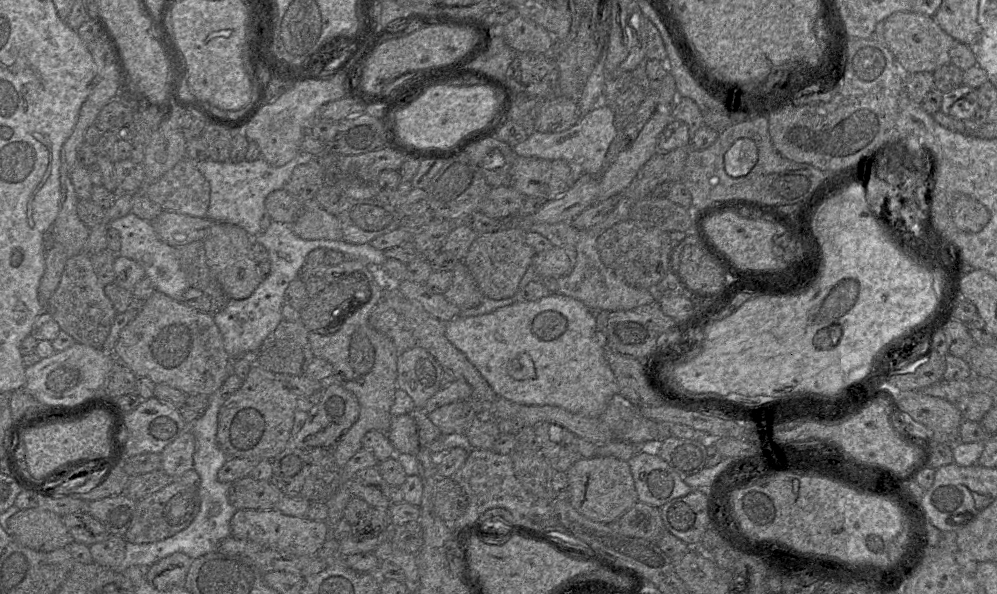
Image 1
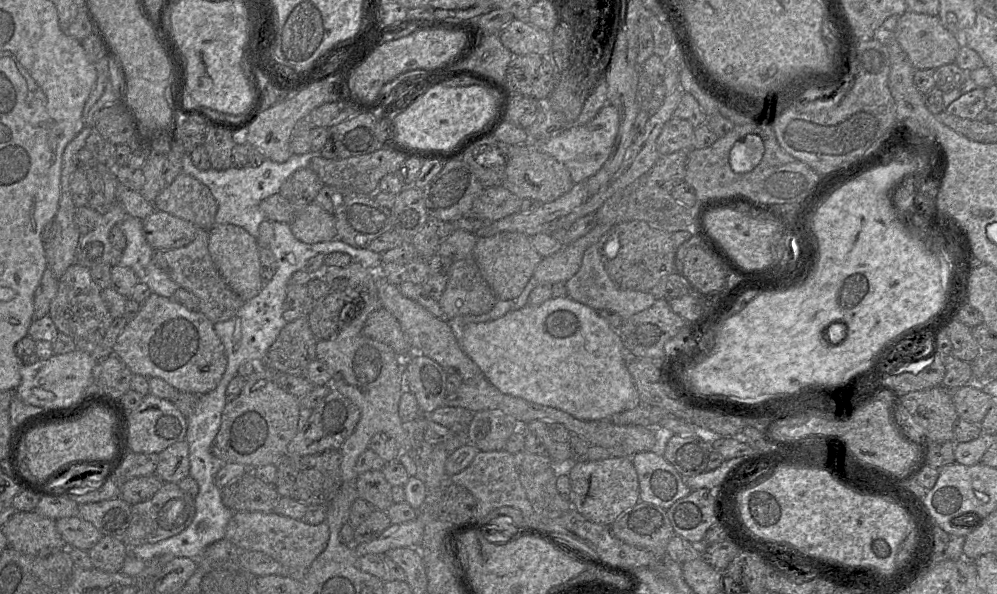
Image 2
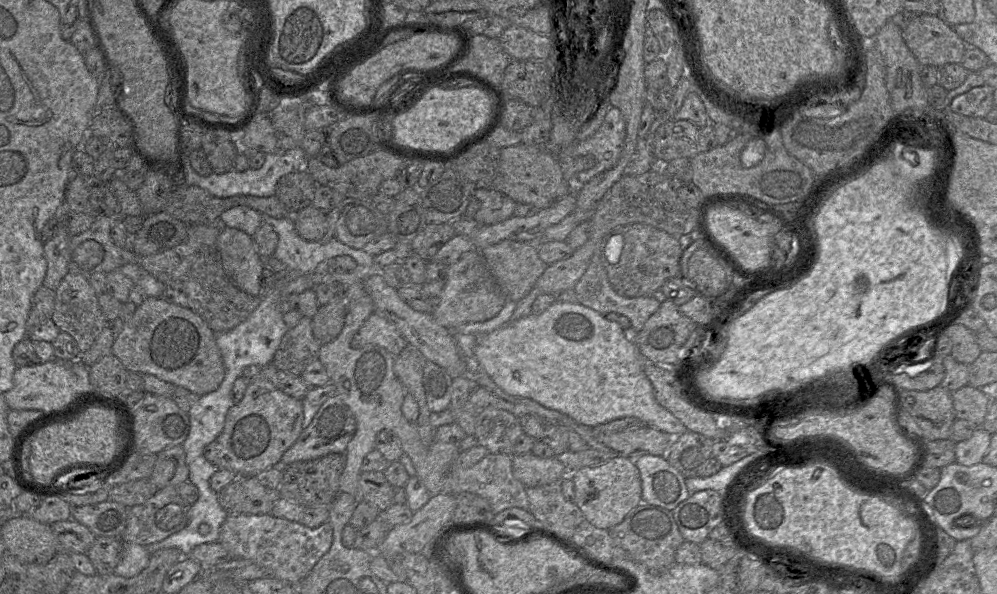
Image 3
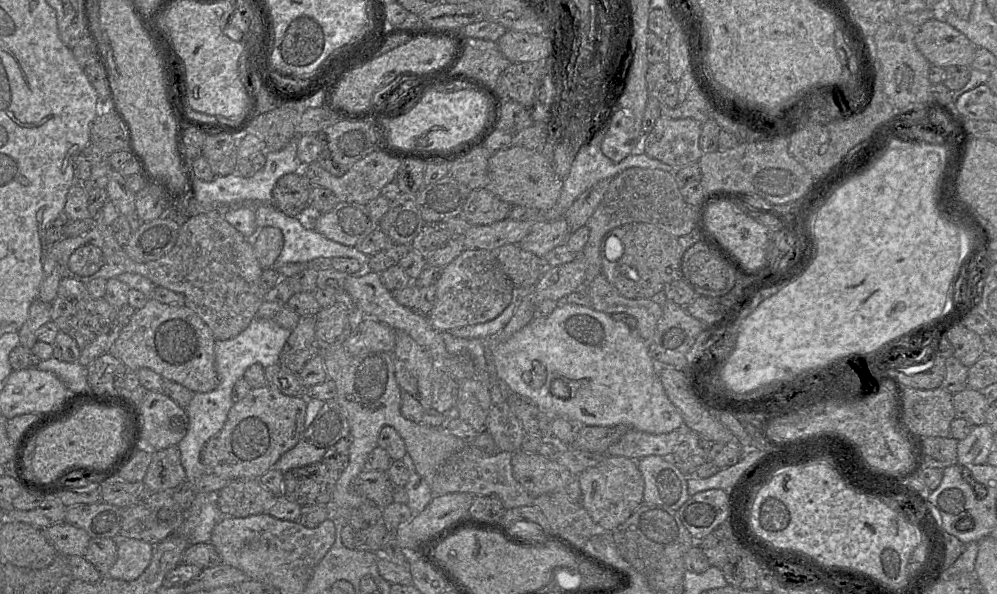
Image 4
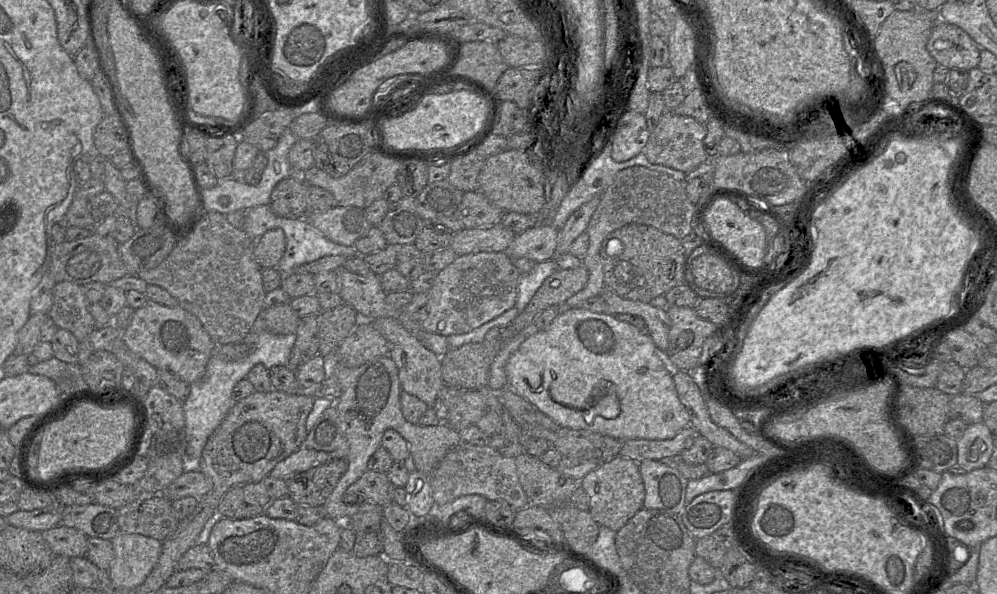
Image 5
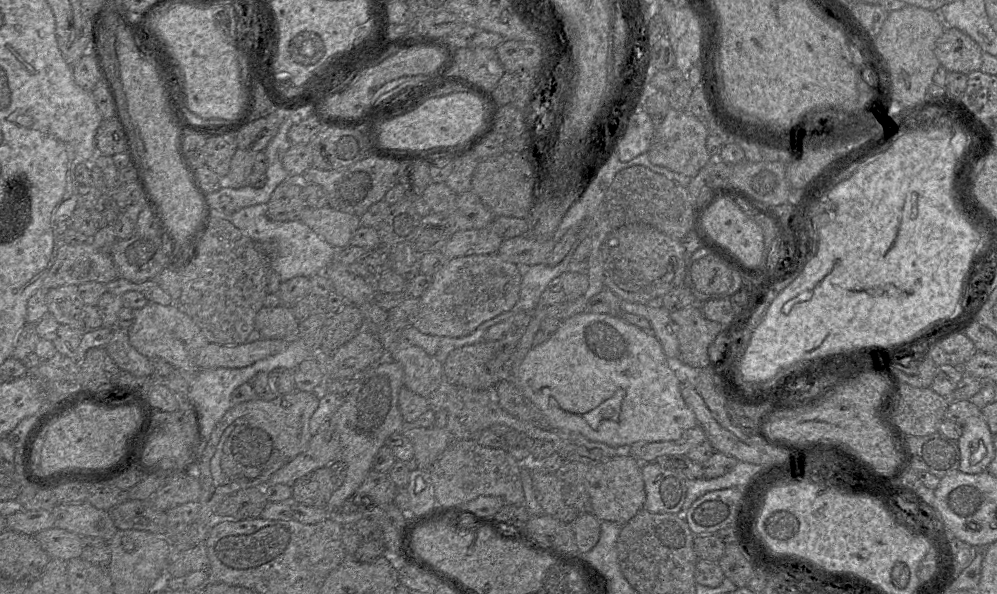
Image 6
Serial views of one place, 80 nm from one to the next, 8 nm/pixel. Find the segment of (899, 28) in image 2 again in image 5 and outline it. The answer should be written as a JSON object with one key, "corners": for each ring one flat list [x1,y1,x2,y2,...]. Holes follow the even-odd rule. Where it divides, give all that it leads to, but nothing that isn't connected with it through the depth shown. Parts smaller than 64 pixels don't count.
{"corners":[[939,20,933,25,927,50,936,62,948,69,971,70,980,61,979,45,955,24]]}

